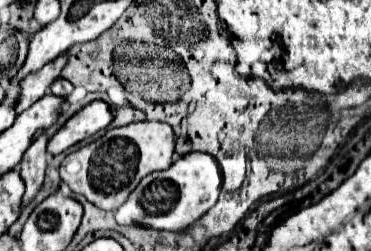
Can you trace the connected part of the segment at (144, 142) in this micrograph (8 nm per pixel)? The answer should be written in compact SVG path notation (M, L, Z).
M132 122L106 130L94 142L68 154L60 166L60 178L74 194L82 194L88 202L102 210L120 208L138 182L154 170L170 166L174 154L174 130L166 122Z

